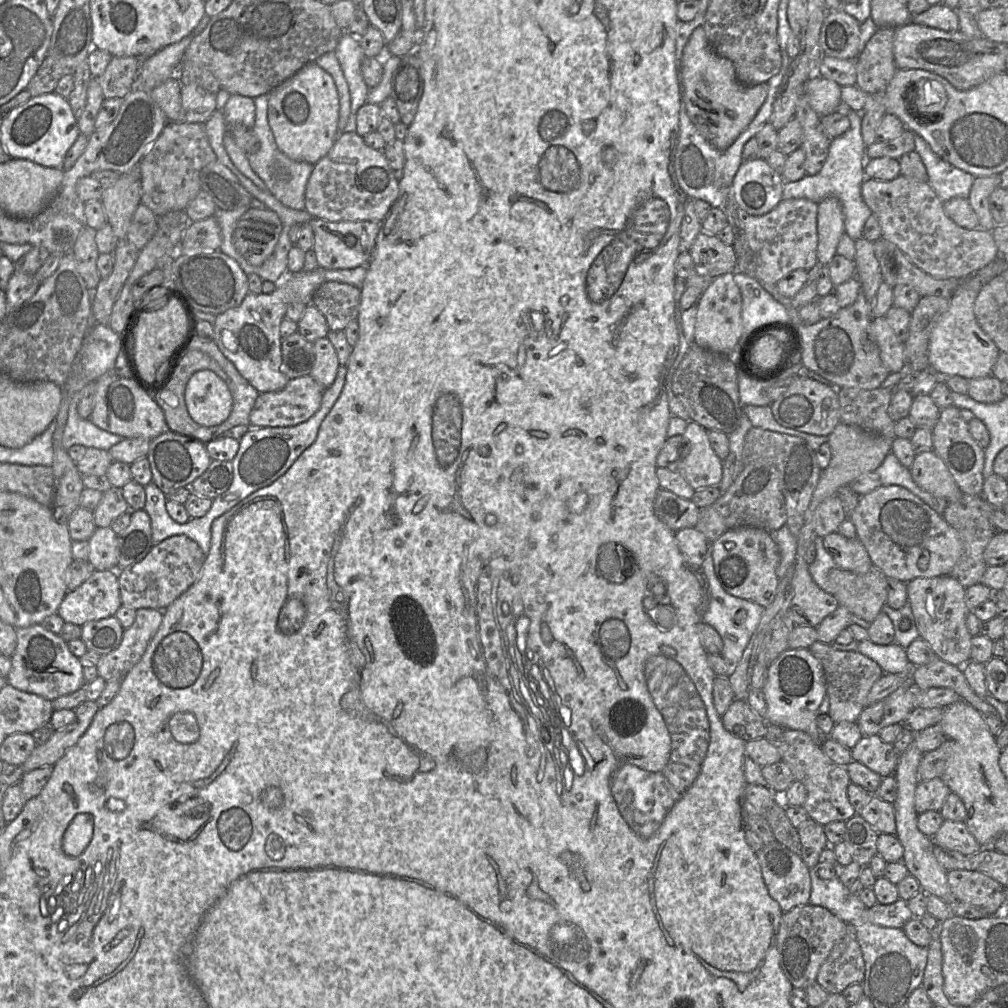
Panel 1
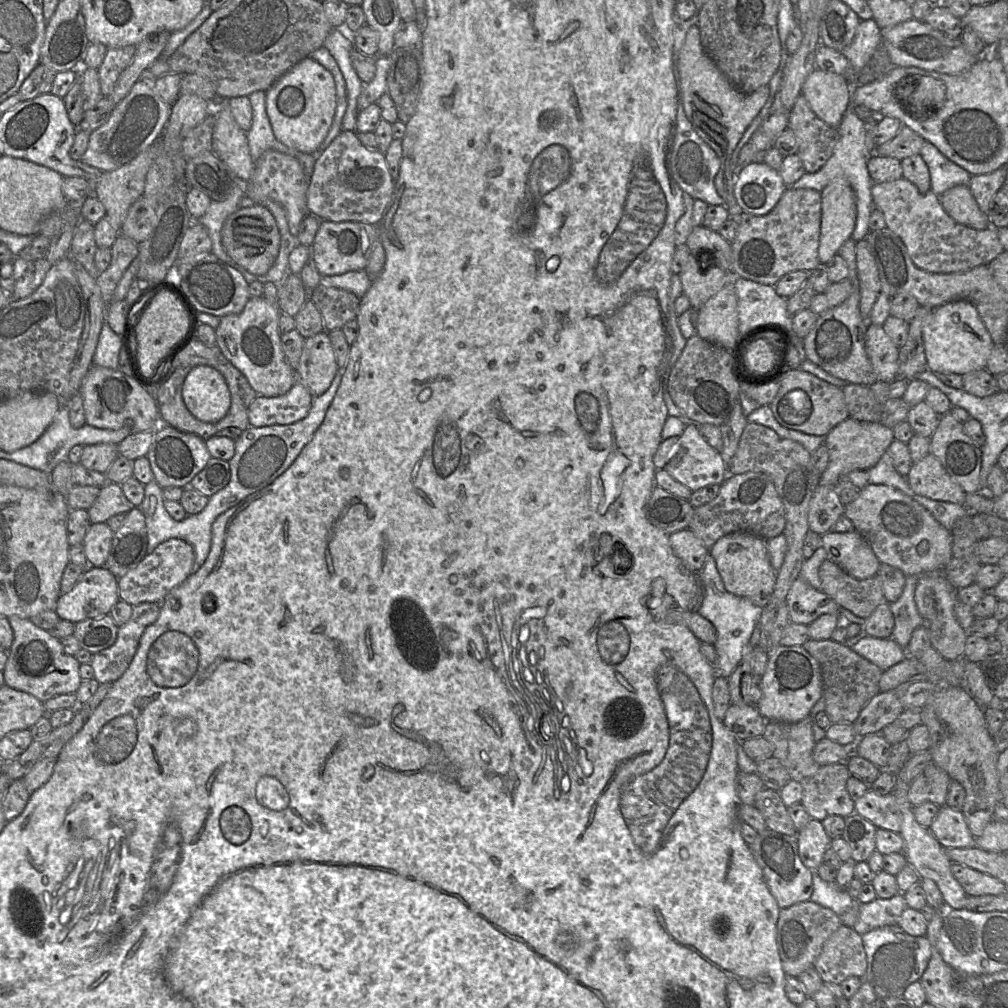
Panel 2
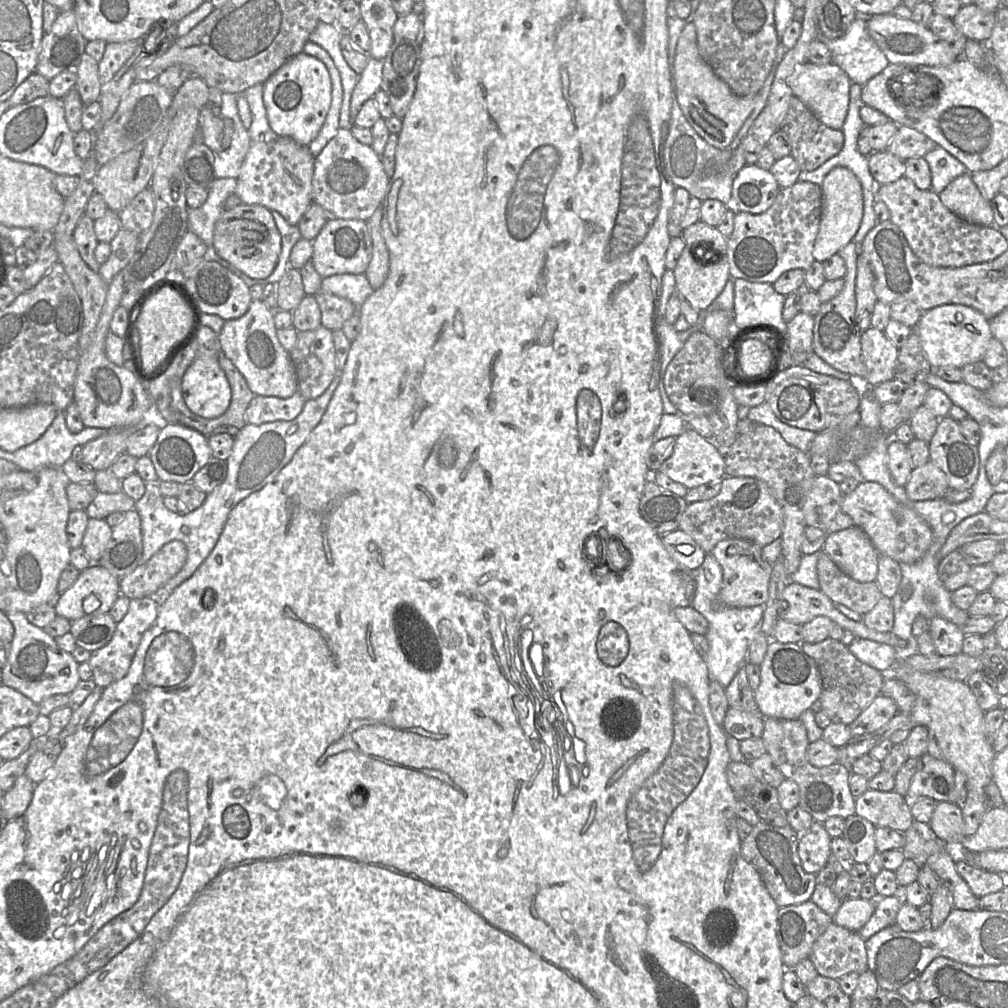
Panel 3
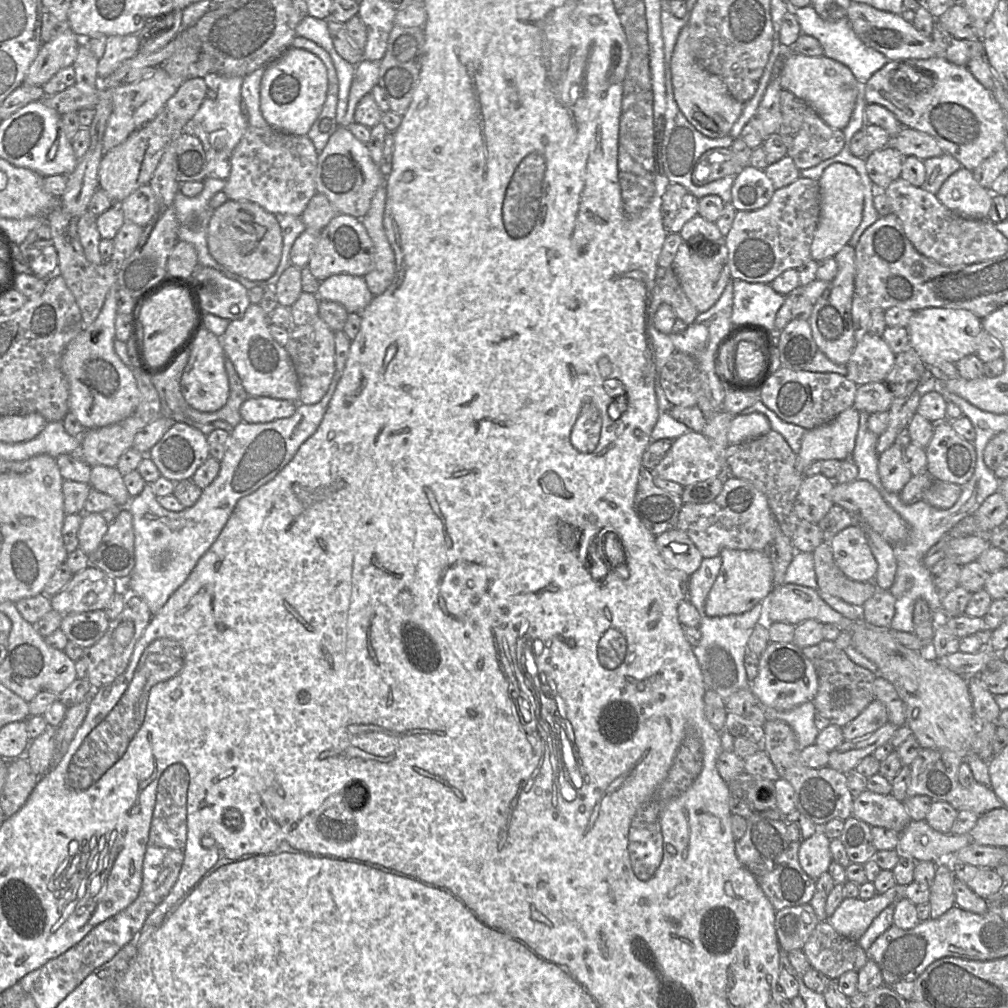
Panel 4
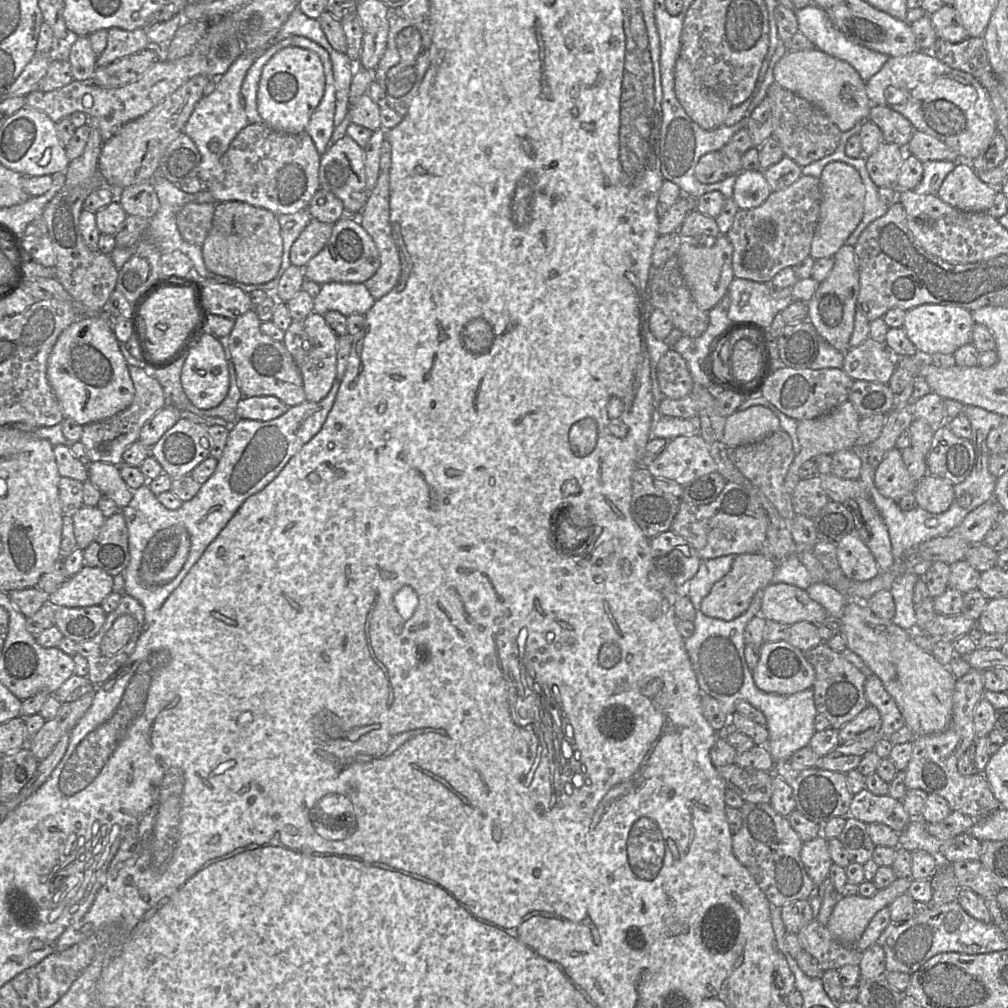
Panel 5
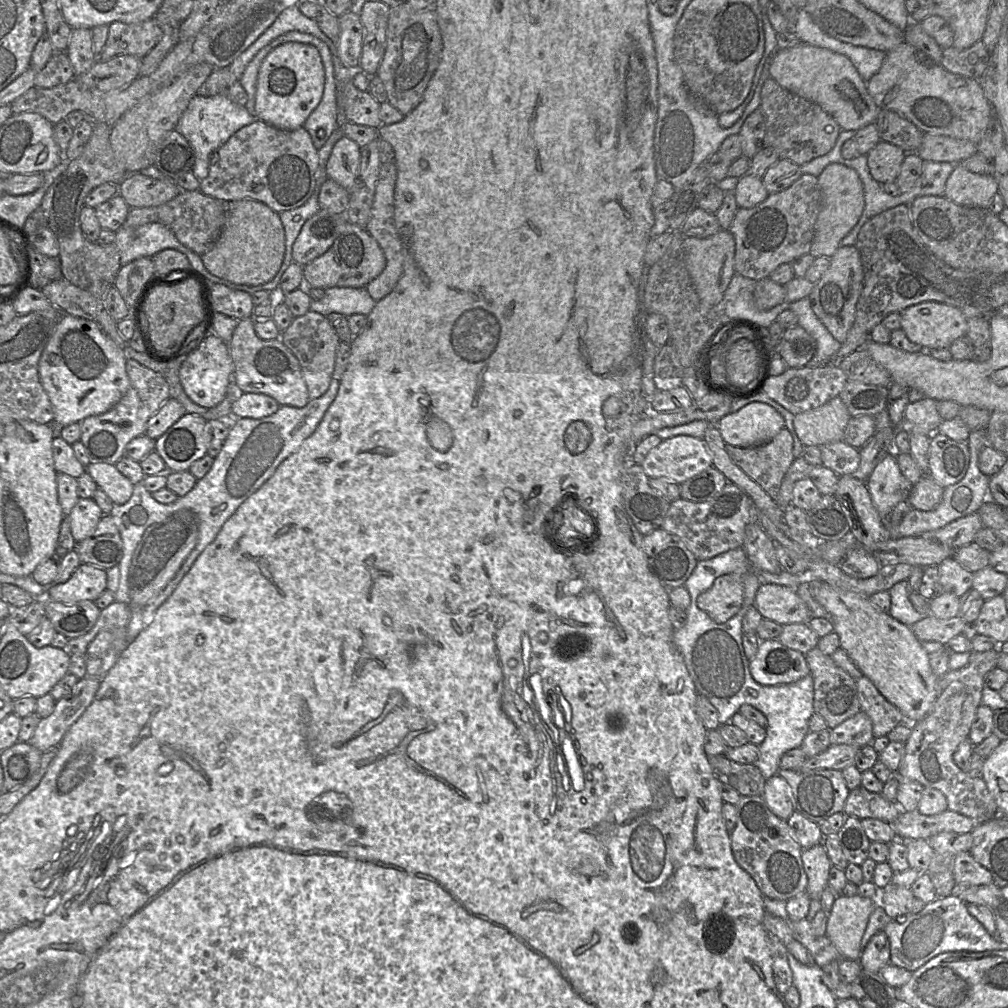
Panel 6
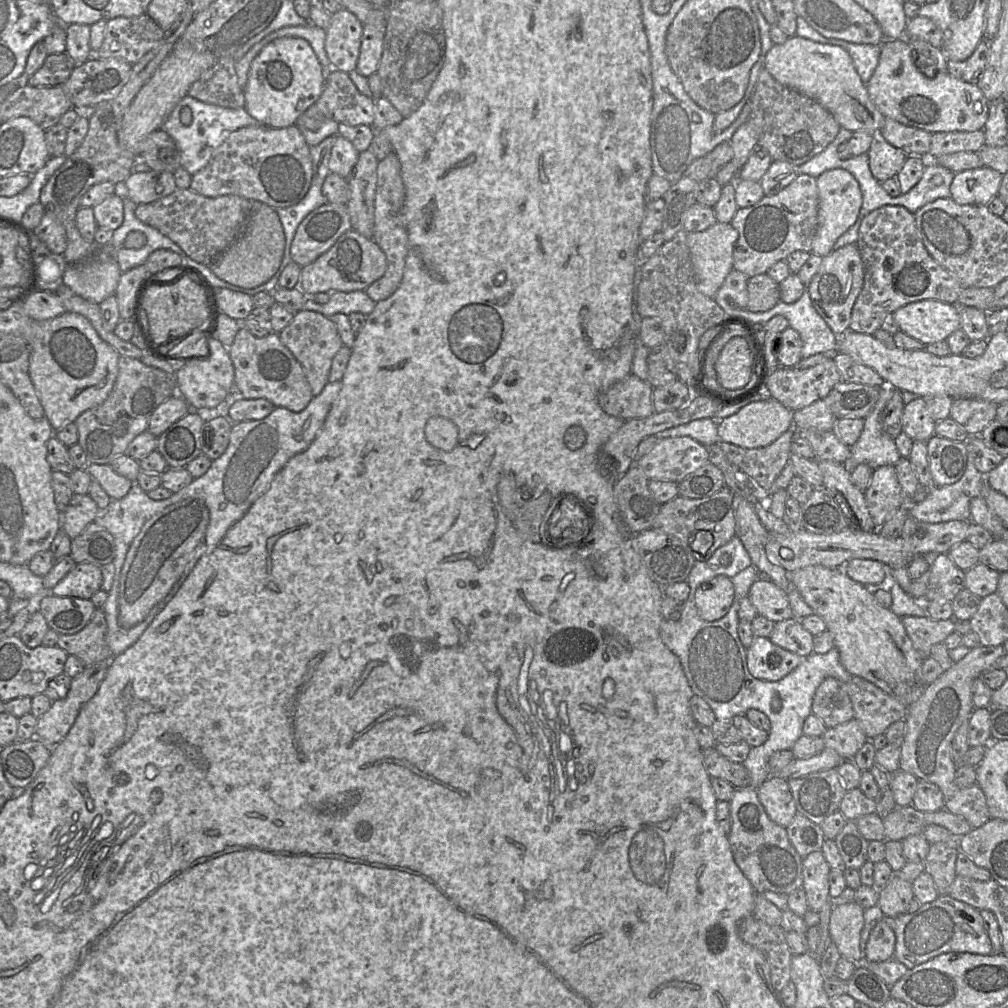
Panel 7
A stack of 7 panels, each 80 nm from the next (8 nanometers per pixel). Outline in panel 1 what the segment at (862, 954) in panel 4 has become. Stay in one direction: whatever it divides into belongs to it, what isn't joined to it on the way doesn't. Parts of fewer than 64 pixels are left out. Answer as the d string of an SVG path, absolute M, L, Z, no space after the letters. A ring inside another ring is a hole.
M848 932L832 948L821 965L816 981L830 994L841 994L854 983L862 984L865 962L855 933Z

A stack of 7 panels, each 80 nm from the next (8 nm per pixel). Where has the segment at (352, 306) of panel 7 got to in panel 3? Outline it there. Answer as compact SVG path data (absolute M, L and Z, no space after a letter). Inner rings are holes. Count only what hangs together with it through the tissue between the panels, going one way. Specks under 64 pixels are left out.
M365 273L336 274L322 278L321 290L350 300L360 307L373 293Z

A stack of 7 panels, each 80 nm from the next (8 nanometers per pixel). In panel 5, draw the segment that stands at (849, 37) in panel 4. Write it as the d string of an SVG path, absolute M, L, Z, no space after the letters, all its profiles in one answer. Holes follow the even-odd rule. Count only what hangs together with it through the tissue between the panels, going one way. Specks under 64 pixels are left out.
M815 4L794 10L798 22L798 31L805 35L816 49L837 59L848 62L861 76L864 82L876 74L889 59L889 56L857 44L839 31L830 20L827 12Z

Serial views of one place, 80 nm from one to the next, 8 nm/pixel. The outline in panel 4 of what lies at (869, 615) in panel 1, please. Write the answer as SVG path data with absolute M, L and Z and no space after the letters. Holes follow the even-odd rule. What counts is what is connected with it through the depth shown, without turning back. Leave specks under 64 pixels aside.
M823 541L814 551L814 568L818 588L857 608L878 589L874 582L858 582L846 577L836 565L829 542Z

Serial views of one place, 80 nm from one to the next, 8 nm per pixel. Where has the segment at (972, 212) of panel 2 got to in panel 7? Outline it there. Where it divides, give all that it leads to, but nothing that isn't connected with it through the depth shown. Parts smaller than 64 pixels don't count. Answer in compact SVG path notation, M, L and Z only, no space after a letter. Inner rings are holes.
M985 165L959 171L950 185L950 197L960 205L987 205L992 197L998 195L1002 176Z

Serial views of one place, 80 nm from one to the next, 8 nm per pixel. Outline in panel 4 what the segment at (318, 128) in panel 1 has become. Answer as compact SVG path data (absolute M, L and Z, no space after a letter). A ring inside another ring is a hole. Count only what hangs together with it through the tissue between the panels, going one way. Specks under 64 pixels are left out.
M289 48L266 67L260 87L260 109L277 131L307 135L326 101L328 73L323 61L300 48Z

